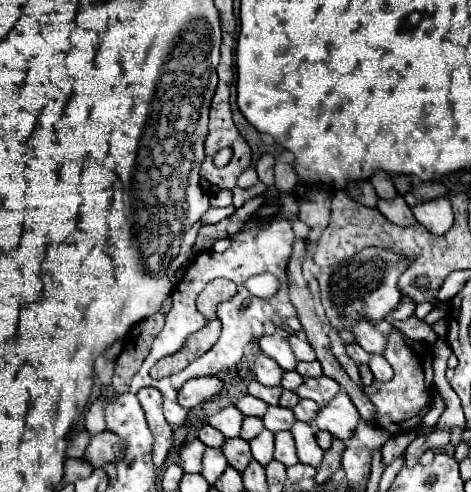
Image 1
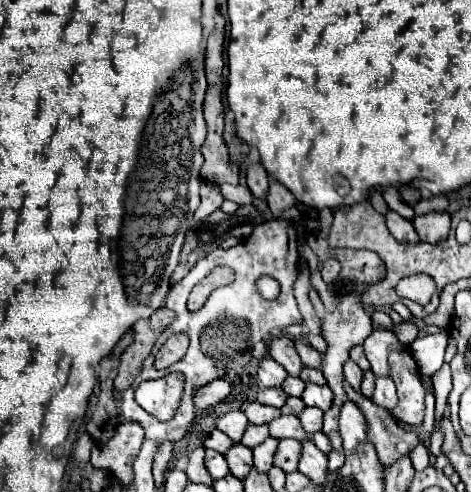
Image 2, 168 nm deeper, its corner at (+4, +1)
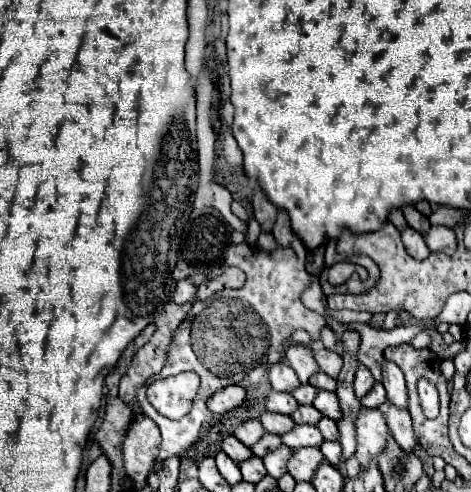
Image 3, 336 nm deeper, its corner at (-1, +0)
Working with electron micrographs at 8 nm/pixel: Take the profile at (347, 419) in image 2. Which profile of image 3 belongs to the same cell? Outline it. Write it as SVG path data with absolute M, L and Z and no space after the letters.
M362 409L356 419L356 433L358 433L358 447L354 457L366 469L368 463L386 449L390 429L386 425L384 415L378 409Z

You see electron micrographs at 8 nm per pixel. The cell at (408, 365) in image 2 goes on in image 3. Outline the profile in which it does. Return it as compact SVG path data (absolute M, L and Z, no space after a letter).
M418 383L418 395L420 395L420 401L422 401L424 415L428 419L434 419L438 415L438 391L436 391L436 385Z

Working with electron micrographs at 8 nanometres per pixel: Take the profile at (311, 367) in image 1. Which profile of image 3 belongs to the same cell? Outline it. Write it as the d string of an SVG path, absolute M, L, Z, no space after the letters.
M318 371L316 375L312 375L308 383L310 383L310 385L314 385L316 389L326 389L326 391L336 391L336 379L328 377L328 375L326 375L326 373L322 373L322 371Z

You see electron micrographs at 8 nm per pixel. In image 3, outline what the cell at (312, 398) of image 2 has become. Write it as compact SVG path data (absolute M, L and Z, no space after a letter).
M318 391L316 399L314 399L314 407L324 415L324 417L330 417L334 421L338 421L342 417L342 411L340 411L340 403L338 403L338 397L330 391Z

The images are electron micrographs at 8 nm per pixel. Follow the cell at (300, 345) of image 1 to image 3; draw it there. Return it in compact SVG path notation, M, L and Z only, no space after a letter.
M318 349L316 351L316 361L320 365L320 369L330 375L330 377L338 377L340 369L342 369L342 357L336 353L336 351L330 351L330 349Z

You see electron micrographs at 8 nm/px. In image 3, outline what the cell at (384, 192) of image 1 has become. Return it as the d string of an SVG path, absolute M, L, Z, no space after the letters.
M408 205L408 207L402 207L402 213L404 213L404 217L406 217L406 221L408 221L408 225L412 227L412 229L416 229L418 233L422 233L422 235L426 235L428 231L430 231L430 221L422 215L422 213L418 213L412 205Z

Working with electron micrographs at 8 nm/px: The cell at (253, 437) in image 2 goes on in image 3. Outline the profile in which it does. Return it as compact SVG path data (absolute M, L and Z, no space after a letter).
M266 433L266 435L252 447L252 453L254 453L256 457L264 457L268 451L274 451L276 447L280 447L280 443L282 443L280 435L270 435L270 433Z

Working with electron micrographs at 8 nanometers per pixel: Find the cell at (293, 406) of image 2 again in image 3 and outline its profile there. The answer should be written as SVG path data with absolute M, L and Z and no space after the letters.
M300 405L300 407L298 407L298 411L294 411L292 419L294 419L296 423L316 425L316 423L322 419L322 415L320 415L320 411L318 411L316 407L312 407L312 405Z

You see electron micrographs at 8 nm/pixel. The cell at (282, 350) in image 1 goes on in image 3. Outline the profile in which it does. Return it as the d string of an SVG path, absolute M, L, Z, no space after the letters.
M290 345L286 351L286 361L290 363L290 367L296 371L300 383L308 383L308 379L320 371L316 359L314 359L314 351L306 345Z

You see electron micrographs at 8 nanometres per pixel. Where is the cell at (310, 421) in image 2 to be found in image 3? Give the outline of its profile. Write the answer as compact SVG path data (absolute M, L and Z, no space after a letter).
M322 417L316 425L320 429L320 433L324 435L326 441L336 441L338 439L338 427L336 427L336 421L328 419L328 417Z

